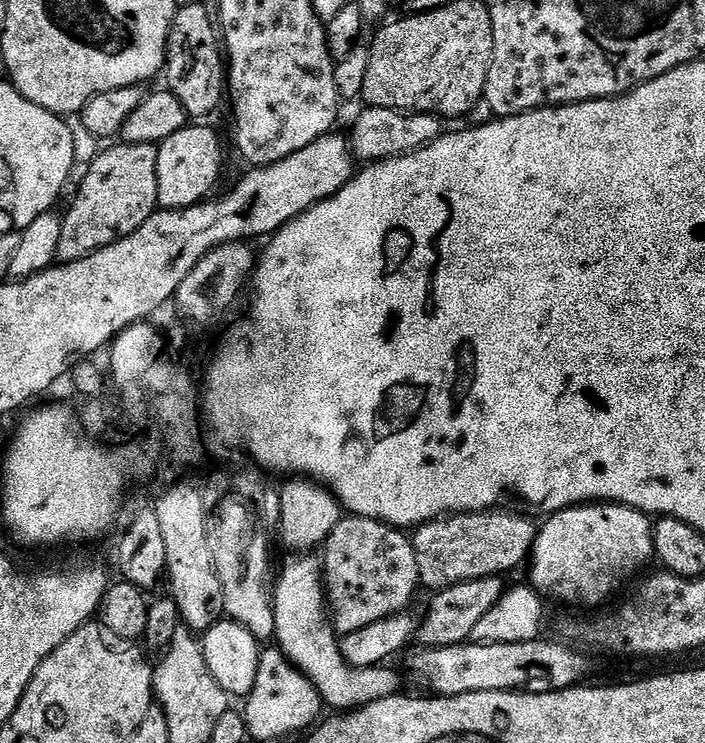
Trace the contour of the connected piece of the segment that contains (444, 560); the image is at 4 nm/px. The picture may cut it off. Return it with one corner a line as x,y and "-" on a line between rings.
489,510
449,514
419,525
410,536
414,558
418,562
419,583
431,590
439,590
474,578
509,574
523,560
525,563
529,559
536,540
537,525
528,520
531,519
527,515
512,510

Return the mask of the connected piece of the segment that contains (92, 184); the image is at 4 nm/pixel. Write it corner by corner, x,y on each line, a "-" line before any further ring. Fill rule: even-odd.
116,142
113,148
105,147
100,151
92,163
87,165
84,181
80,184
80,189
76,192
76,197
72,200
72,205
68,208
68,213
63,213
60,225
62,234
58,238
58,250
56,251
57,261
67,262
69,260
81,260
90,254
134,234
146,218
150,218
152,213
158,208
158,174
156,173
156,163
158,154
155,144
126,144

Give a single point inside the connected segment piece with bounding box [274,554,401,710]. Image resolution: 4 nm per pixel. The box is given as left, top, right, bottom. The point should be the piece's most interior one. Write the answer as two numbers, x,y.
308,641

